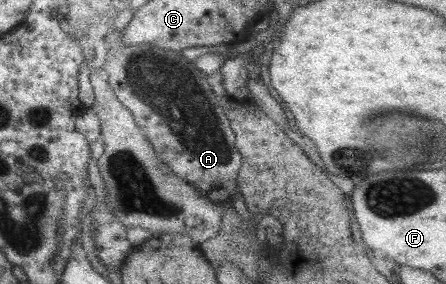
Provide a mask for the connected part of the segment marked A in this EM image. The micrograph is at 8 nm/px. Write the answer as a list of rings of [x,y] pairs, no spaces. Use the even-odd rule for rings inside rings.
[[[103,28],[101,33],[107,49],[106,62],[101,72],[116,100],[130,111],[135,125],[141,128],[142,136],[150,143],[156,157],[177,178],[189,183],[199,196],[215,204],[232,201],[237,186],[237,172],[243,164],[242,157],[234,145],[234,132],[230,128],[228,114],[218,104],[207,75],[201,73],[193,62],[183,58],[181,52],[159,49],[151,44],[148,49],[143,45],[141,51],[129,45],[121,45],[122,30]]]

